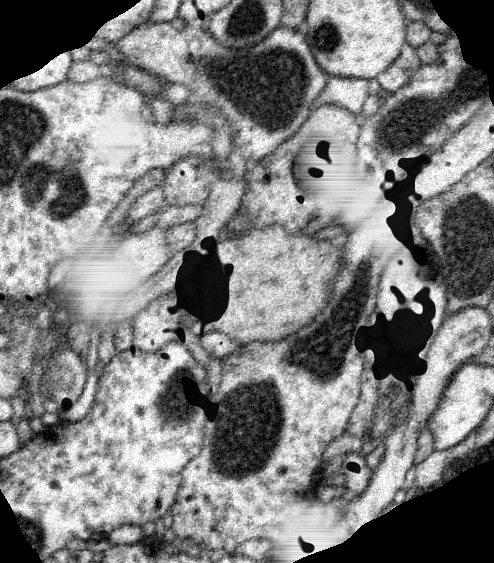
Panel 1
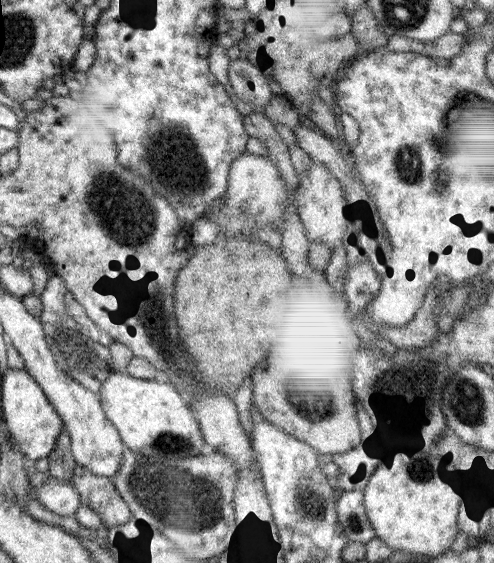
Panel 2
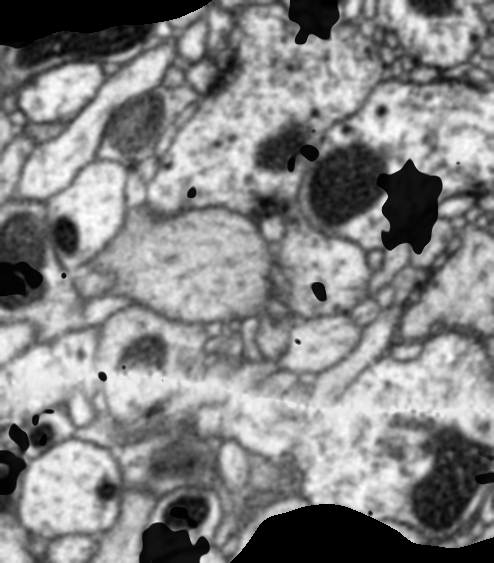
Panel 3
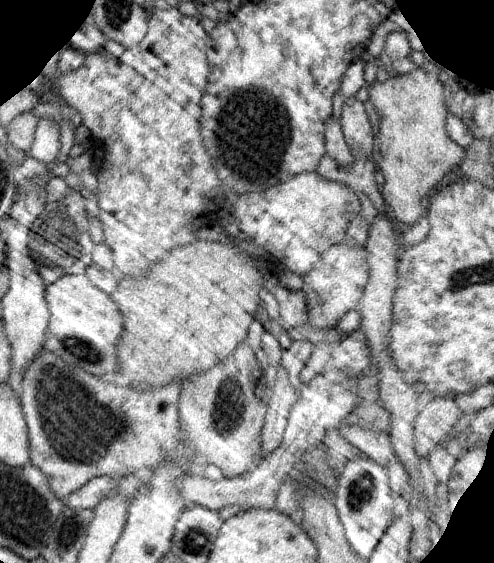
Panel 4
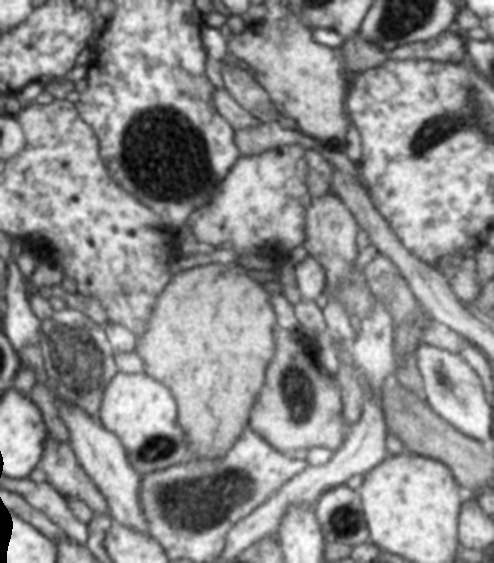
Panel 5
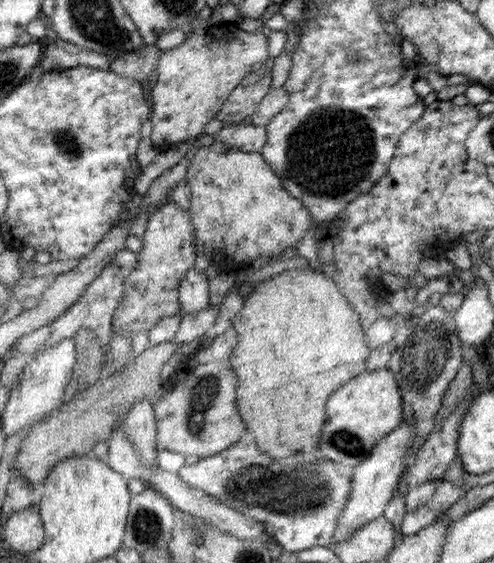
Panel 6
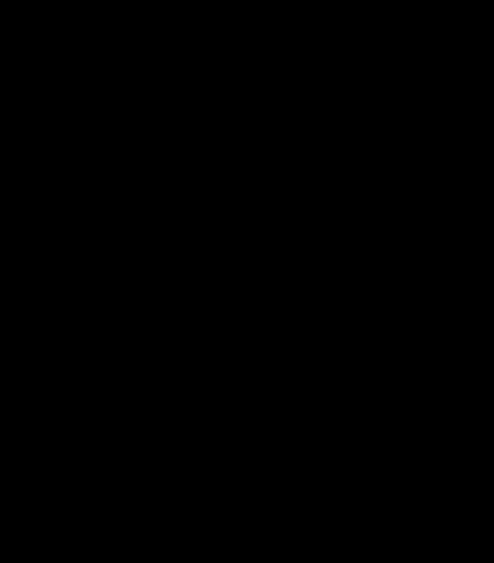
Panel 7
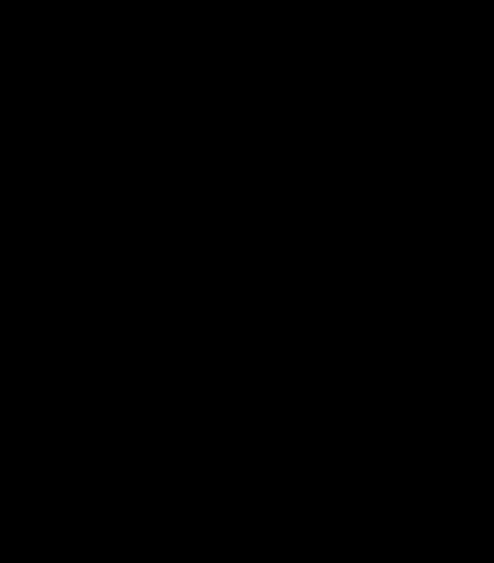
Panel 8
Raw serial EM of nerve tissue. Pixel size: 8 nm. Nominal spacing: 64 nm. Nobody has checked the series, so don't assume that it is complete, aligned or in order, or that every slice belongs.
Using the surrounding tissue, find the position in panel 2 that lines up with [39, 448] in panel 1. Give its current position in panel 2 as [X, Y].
[204, 19]

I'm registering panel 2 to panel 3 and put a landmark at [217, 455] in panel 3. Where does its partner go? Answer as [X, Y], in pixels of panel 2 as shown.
[409, 353]

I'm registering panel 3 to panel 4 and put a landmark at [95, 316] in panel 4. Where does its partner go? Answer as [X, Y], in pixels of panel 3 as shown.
[99, 210]

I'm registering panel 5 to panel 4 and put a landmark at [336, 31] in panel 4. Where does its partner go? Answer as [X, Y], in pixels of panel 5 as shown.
[174, 16]

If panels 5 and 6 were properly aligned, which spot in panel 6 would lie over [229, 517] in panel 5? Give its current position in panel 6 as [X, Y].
[263, 512]

